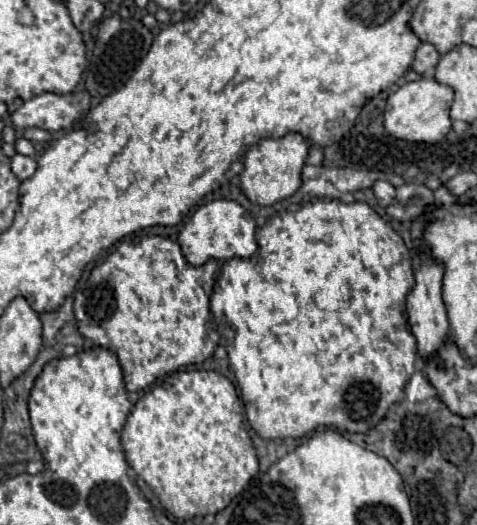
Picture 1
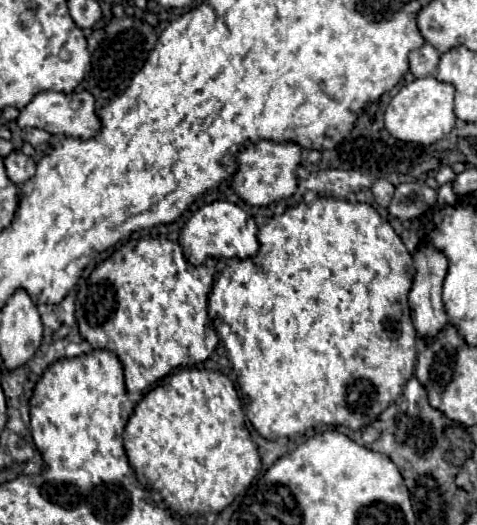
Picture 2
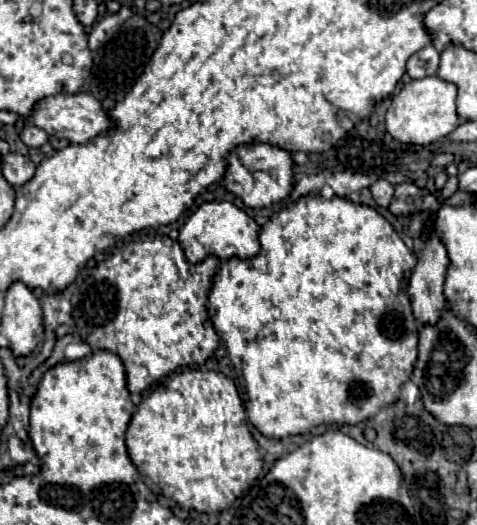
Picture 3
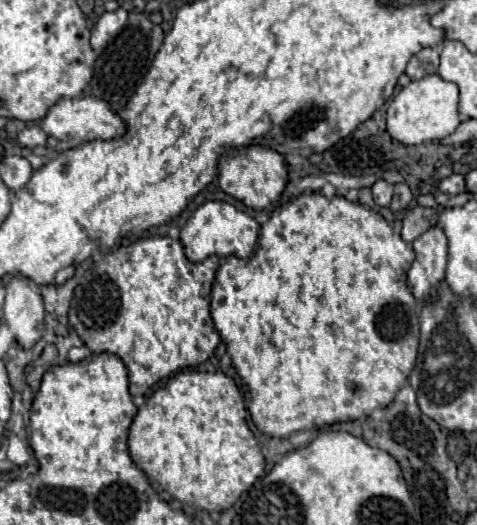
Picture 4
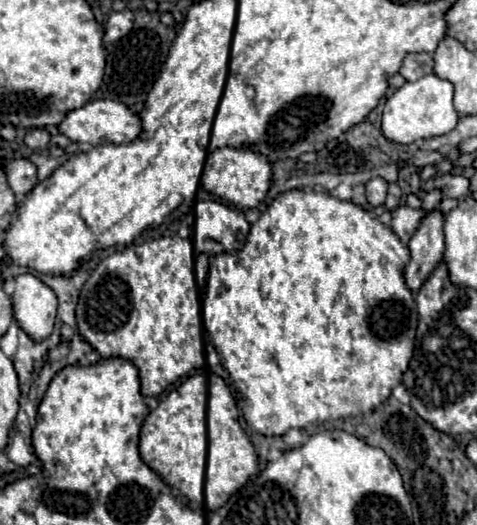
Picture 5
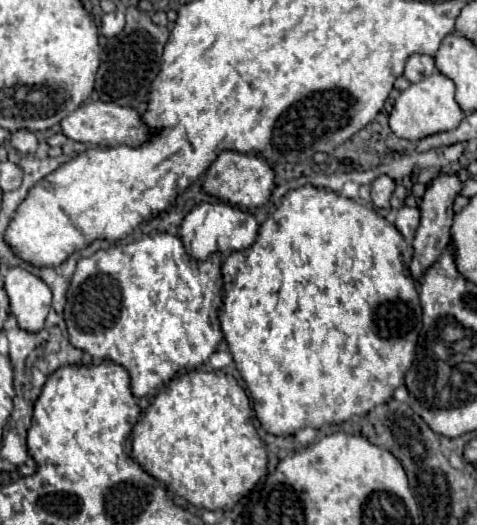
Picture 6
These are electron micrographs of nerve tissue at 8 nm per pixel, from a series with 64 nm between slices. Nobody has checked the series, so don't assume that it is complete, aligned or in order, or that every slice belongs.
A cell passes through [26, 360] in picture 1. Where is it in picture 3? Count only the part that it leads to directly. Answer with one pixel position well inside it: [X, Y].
[22, 321]

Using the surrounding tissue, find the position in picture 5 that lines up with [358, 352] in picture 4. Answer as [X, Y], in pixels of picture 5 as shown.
[352, 352]

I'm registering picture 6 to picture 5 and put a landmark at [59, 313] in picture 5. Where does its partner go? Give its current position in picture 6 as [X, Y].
[50, 312]

